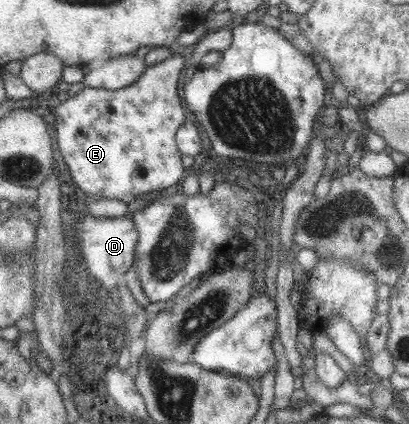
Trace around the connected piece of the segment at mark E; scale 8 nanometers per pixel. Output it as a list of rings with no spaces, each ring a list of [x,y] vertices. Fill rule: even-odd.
[[[176,48],[170,56],[156,66],[146,66],[144,73],[133,85],[116,91],[85,86],[81,92],[71,96],[64,103],[56,104],[60,152],[75,184],[86,196],[127,201],[173,190],[184,173],[175,134],[184,124],[183,101],[178,97],[180,93],[178,75],[184,69],[182,53],[187,51],[187,48]]]

